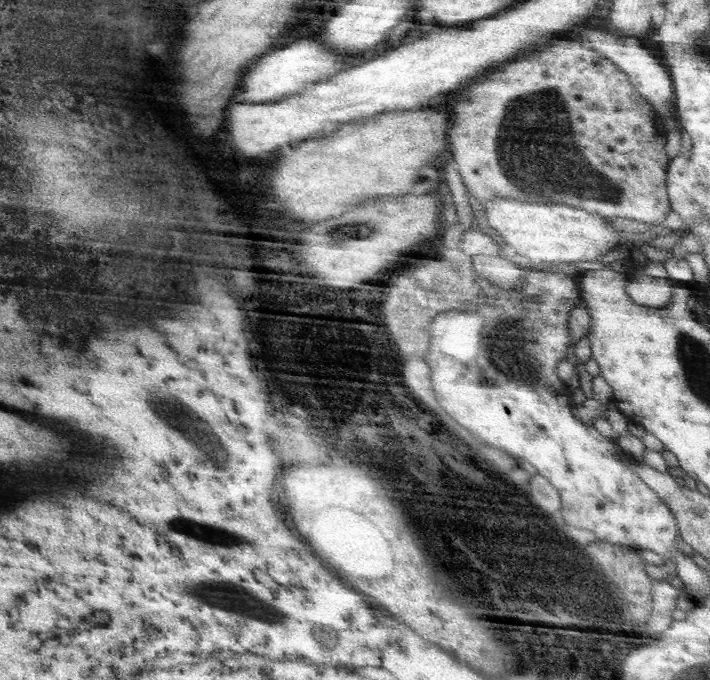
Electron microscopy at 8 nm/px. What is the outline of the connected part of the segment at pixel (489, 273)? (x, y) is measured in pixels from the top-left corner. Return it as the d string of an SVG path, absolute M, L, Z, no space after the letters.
M478 255L475 257L477 273L489 278L497 287L504 290L519 289L525 280L527 270L512 260L500 256Z

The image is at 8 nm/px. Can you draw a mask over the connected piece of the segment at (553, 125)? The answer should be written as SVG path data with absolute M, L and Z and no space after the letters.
M562 38L547 44L545 48L531 50L509 64L501 65L501 68L493 70L478 82L462 88L447 101L452 107L454 120L451 130L451 157L457 161L459 172L464 177L471 194L482 205L486 206L489 202L505 196L524 202L568 203L592 213L601 214L606 218L621 216L646 224L662 225L668 218L671 202L667 193L667 166L670 162L665 147L667 129L653 106L632 84L628 74L602 53L582 44L580 39Z

